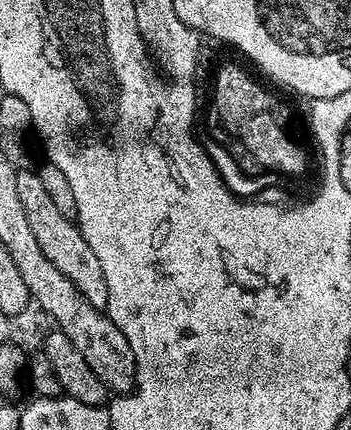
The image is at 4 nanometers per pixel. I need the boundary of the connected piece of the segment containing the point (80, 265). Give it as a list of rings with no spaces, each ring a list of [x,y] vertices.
[[[35,170],[17,171],[18,197],[26,209],[26,217],[30,221],[30,230],[42,248],[42,253],[50,261],[54,261],[54,269],[62,269],[72,284],[84,294],[93,306],[103,308],[108,302],[108,286],[106,277],[102,277],[102,264],[94,257],[94,249],[86,245],[86,237],[82,237],[79,226],[73,220],[66,218],[50,197],[50,192],[42,185],[42,177]]]

